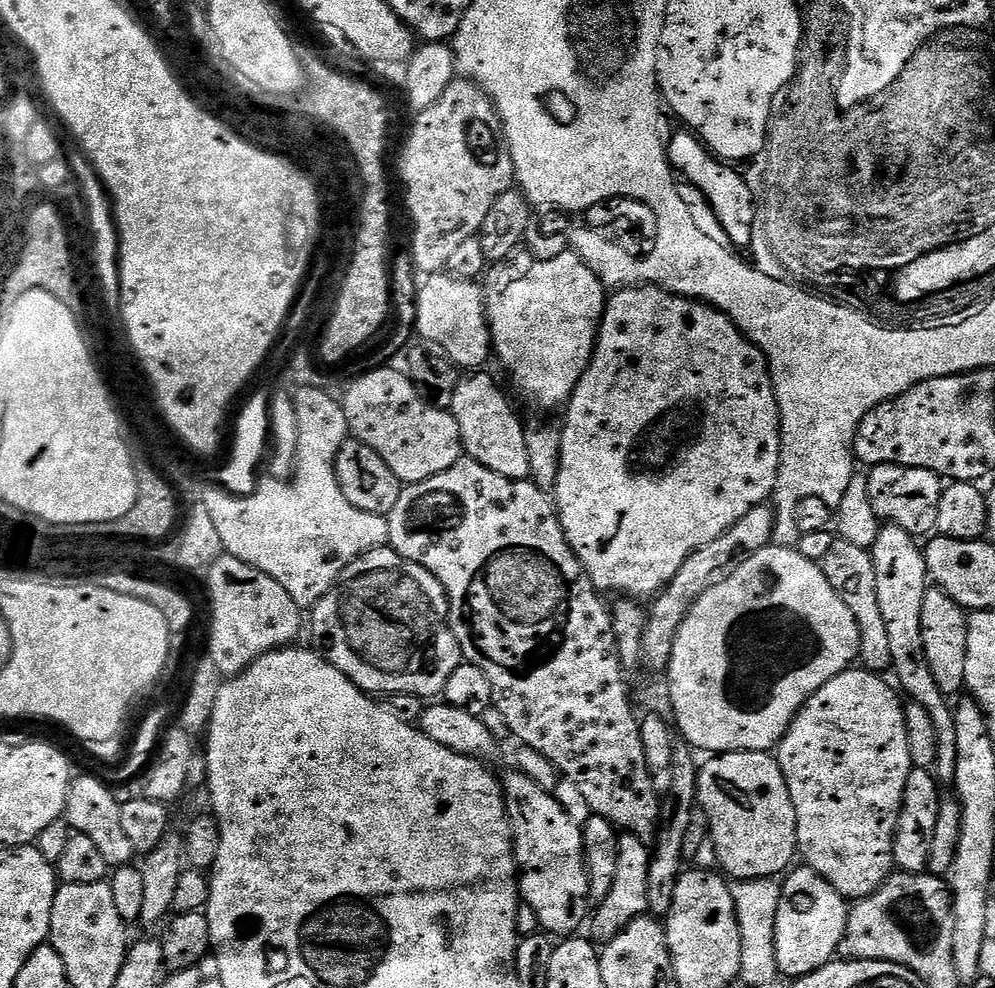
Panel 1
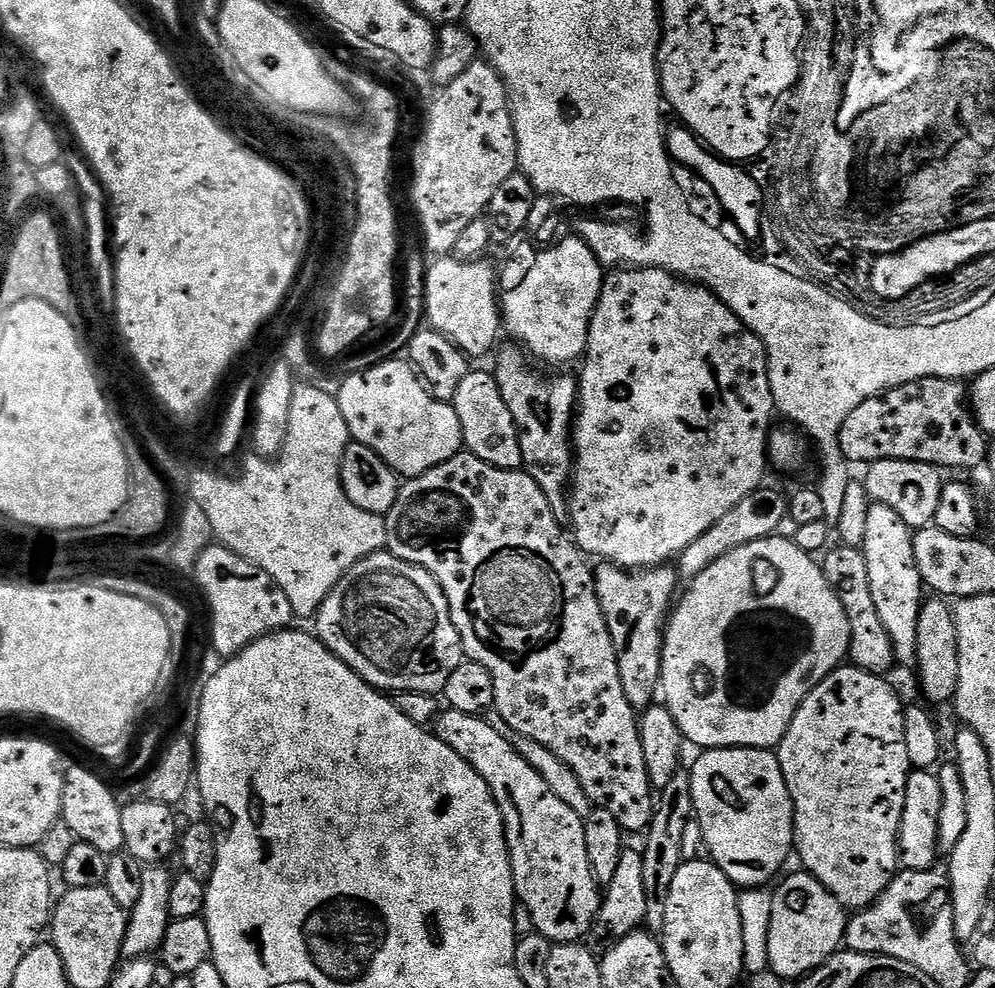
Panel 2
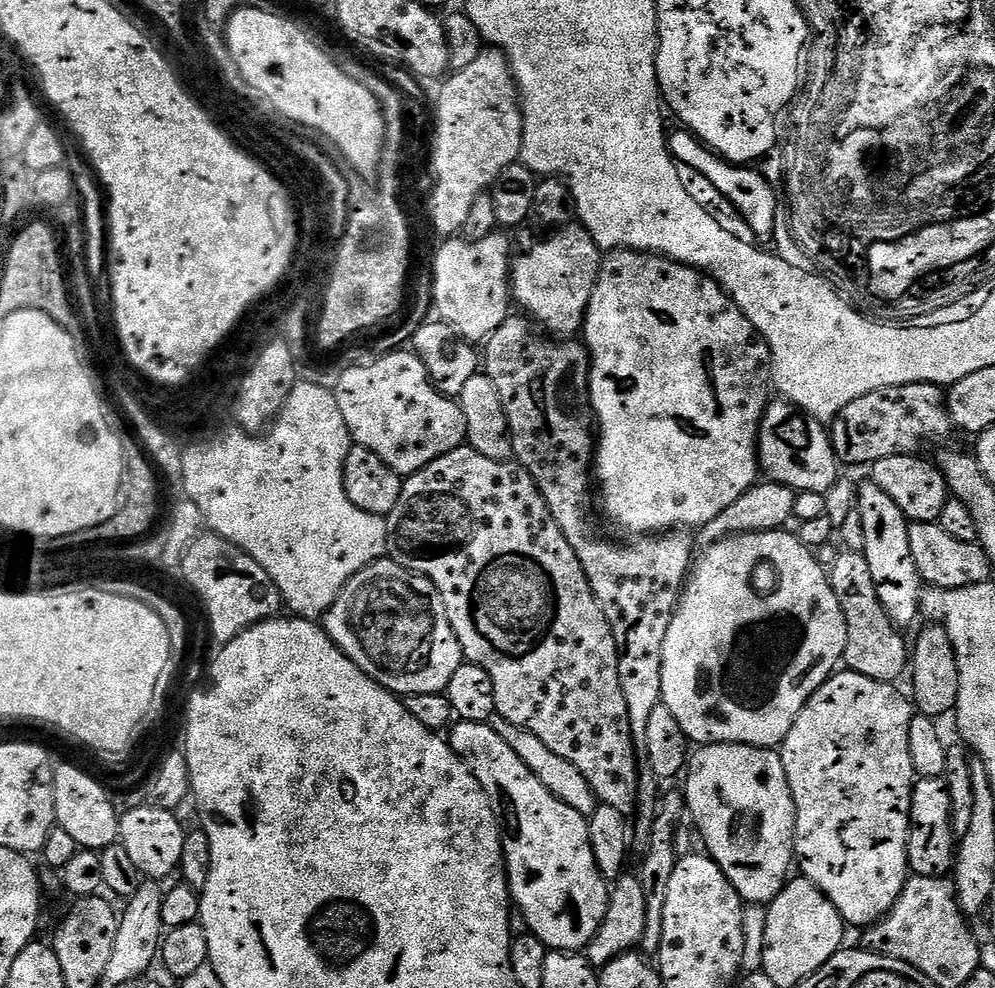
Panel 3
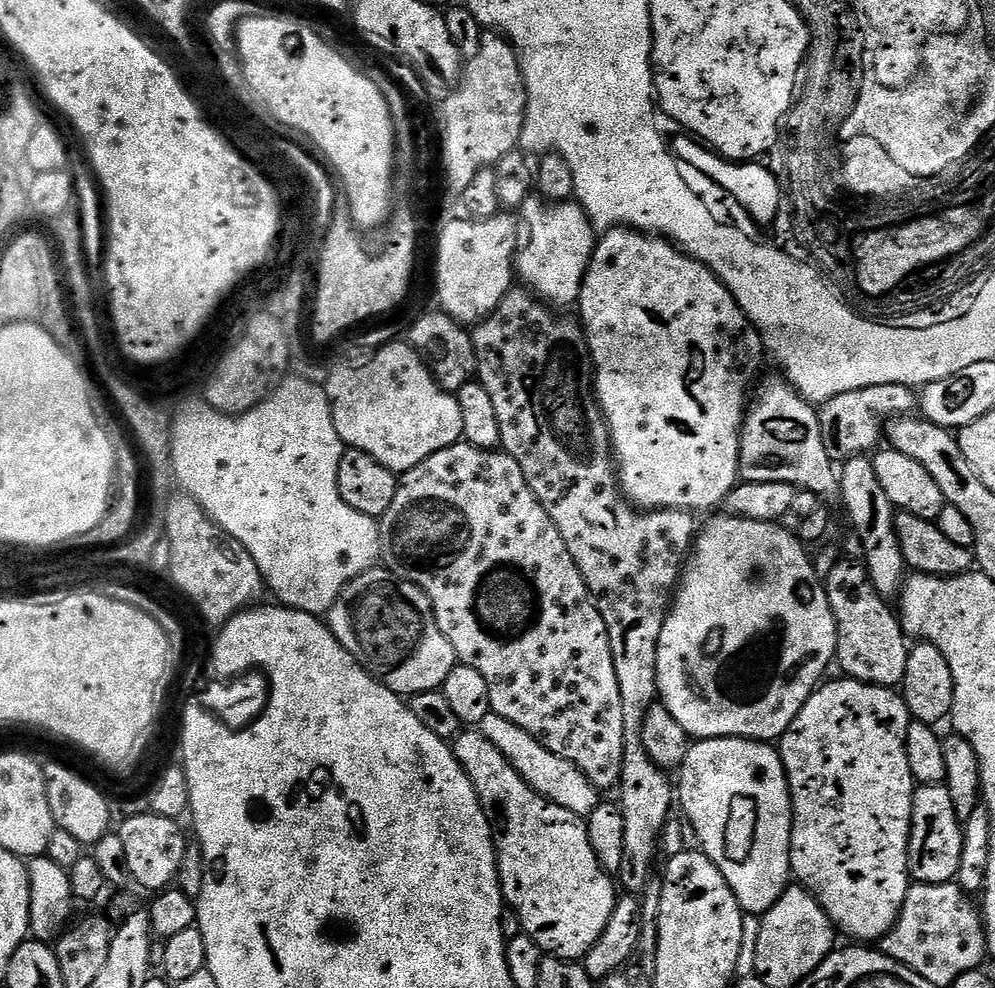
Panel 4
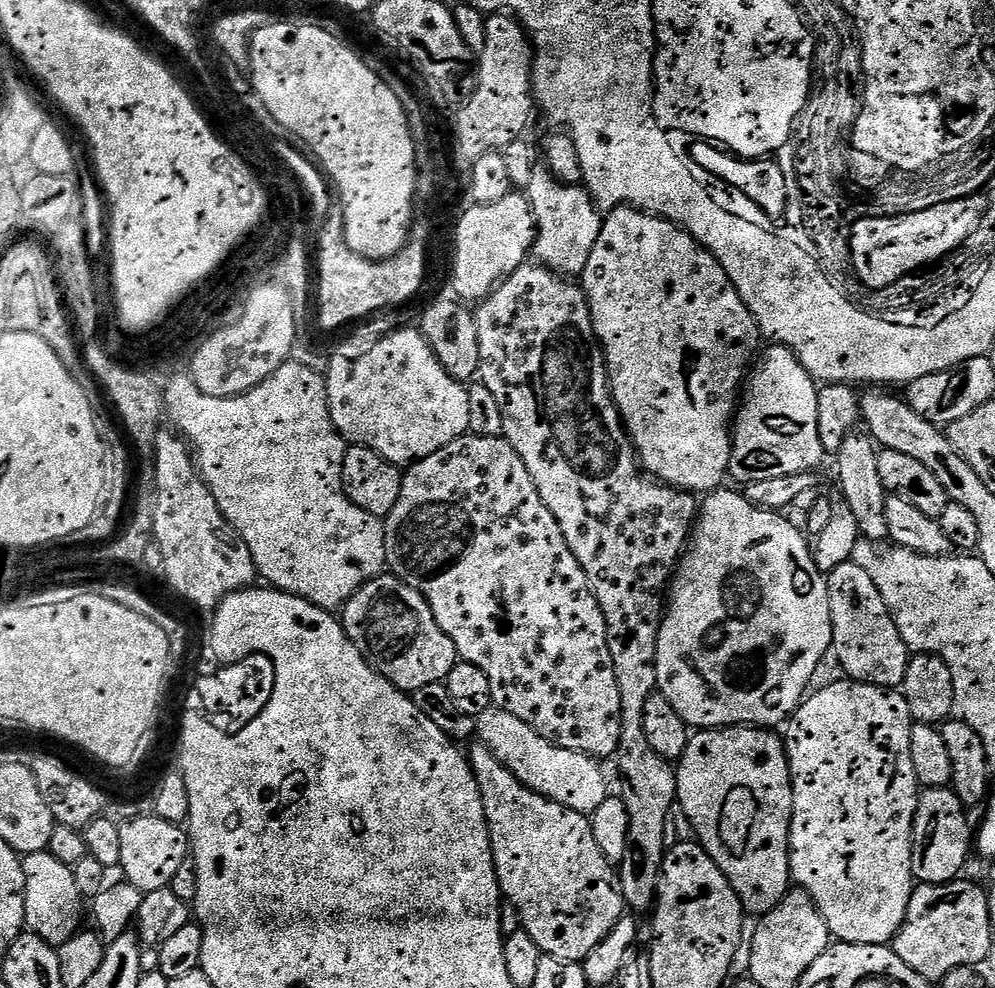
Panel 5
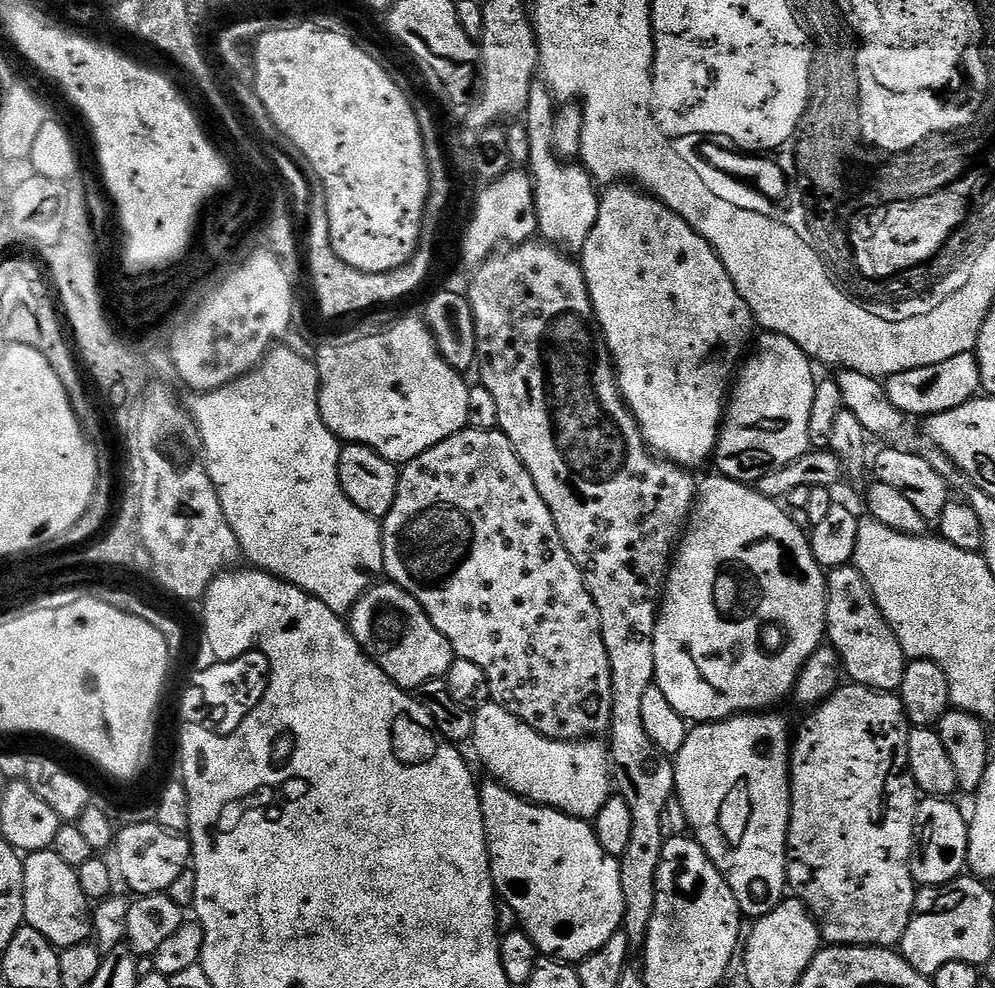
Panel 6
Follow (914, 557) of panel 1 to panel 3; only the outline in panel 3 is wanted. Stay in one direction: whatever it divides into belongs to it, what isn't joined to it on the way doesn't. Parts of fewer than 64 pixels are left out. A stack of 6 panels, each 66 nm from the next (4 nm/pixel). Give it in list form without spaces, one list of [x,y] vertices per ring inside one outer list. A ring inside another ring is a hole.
[[[871,482],[859,485],[854,510],[862,522],[863,553],[870,566],[870,578],[874,578],[874,590],[878,590],[878,602],[882,602],[882,610],[886,610],[897,628],[908,630],[921,613],[919,601],[922,595],[918,566],[914,566],[914,558],[910,554],[910,521],[902,514],[902,510],[898,510],[896,503],[877,484]]]

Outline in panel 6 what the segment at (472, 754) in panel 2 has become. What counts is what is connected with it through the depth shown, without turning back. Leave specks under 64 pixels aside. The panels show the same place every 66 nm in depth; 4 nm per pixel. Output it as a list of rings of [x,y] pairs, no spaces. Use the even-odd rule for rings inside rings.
[[[499,782],[481,783],[480,805],[488,843],[488,857],[492,881],[499,899],[514,906],[520,928],[536,944],[537,953],[561,962],[579,962],[602,950],[624,923],[624,899],[620,861],[606,854],[596,837],[596,829],[589,821],[568,816],[557,808],[531,804]]]

